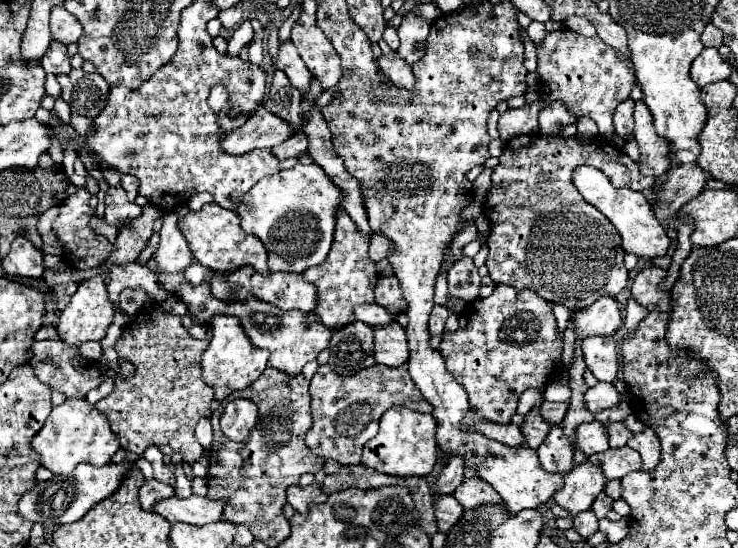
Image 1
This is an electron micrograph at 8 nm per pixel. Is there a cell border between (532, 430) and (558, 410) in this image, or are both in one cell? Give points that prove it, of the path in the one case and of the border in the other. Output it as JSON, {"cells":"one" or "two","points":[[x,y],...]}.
{"cells":"two","points":[[540,404],[541,417],[547,423],[549,423],[549,425],[552,426]]}

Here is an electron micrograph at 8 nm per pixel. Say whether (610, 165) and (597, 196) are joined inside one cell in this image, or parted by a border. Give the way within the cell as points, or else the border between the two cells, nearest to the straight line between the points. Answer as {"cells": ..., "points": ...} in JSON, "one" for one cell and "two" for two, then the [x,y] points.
{"cells":"two","points":[[580,167],[583,165],[596,167],[609,178],[609,181],[616,189],[631,189]]}

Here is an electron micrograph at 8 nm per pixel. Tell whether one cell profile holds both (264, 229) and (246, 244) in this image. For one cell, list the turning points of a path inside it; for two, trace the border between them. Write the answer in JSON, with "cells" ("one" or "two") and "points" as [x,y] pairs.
{"cells":"two","points":[[236,210],[237,215],[241,218],[243,231],[259,238],[267,248],[268,264],[271,273]]}

